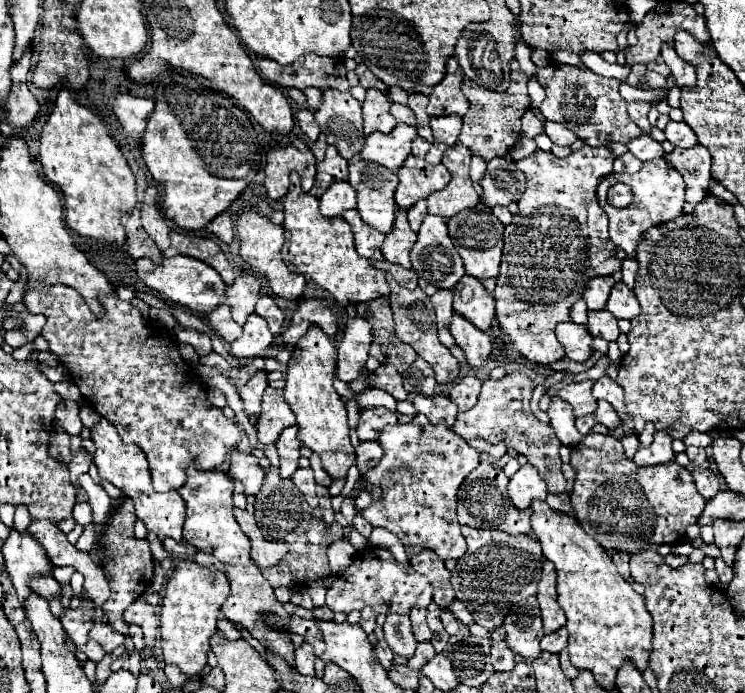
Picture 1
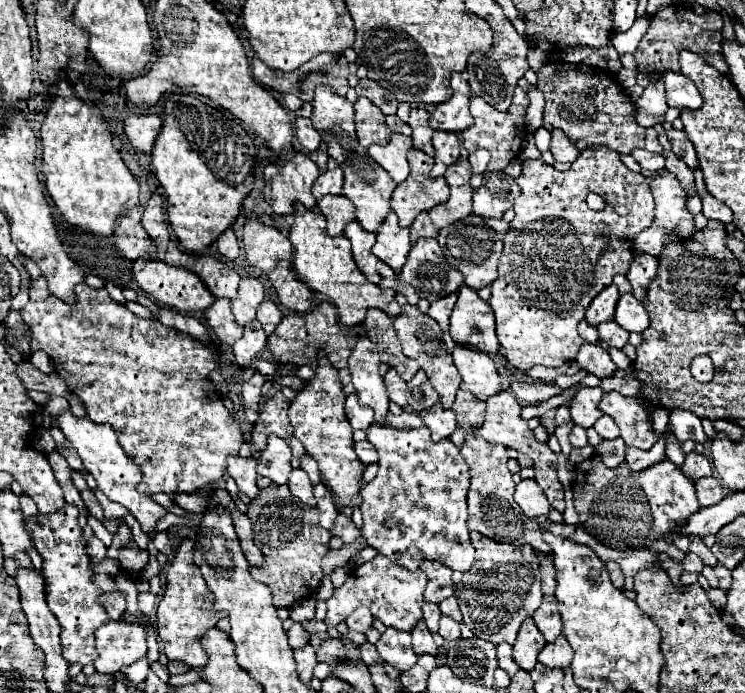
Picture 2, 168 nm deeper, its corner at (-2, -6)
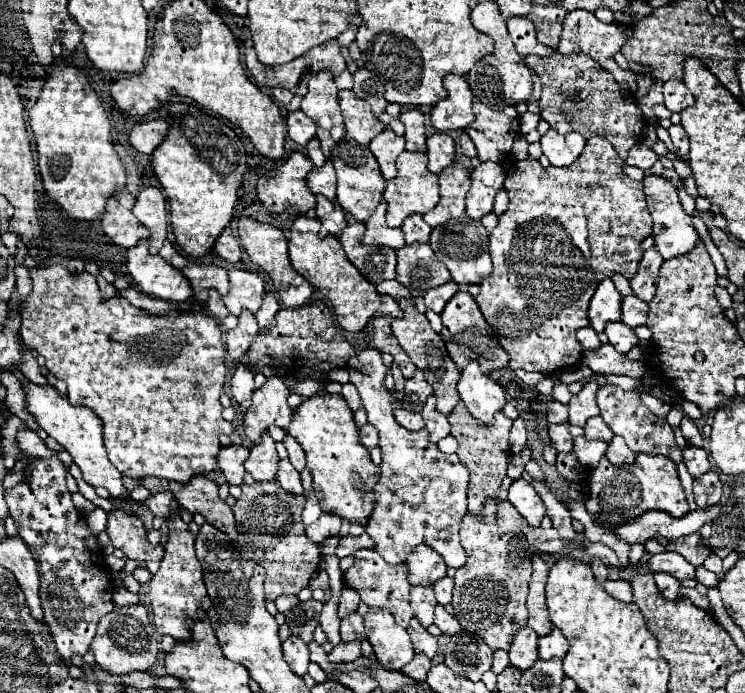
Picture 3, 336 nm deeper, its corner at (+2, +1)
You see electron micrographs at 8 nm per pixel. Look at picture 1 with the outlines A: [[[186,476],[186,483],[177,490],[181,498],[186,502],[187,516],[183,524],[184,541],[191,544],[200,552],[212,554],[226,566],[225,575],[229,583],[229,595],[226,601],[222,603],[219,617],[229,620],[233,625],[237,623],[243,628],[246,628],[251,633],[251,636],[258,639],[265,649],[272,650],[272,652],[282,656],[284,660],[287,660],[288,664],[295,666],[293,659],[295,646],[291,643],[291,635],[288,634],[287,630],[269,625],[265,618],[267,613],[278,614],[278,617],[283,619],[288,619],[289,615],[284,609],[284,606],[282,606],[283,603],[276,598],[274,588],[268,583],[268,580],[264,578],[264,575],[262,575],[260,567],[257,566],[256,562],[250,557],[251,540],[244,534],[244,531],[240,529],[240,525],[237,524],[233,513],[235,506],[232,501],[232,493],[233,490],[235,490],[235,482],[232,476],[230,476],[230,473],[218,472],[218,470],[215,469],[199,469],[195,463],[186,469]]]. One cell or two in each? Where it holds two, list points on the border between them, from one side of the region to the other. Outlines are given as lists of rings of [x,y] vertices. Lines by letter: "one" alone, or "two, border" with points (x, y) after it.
A: one

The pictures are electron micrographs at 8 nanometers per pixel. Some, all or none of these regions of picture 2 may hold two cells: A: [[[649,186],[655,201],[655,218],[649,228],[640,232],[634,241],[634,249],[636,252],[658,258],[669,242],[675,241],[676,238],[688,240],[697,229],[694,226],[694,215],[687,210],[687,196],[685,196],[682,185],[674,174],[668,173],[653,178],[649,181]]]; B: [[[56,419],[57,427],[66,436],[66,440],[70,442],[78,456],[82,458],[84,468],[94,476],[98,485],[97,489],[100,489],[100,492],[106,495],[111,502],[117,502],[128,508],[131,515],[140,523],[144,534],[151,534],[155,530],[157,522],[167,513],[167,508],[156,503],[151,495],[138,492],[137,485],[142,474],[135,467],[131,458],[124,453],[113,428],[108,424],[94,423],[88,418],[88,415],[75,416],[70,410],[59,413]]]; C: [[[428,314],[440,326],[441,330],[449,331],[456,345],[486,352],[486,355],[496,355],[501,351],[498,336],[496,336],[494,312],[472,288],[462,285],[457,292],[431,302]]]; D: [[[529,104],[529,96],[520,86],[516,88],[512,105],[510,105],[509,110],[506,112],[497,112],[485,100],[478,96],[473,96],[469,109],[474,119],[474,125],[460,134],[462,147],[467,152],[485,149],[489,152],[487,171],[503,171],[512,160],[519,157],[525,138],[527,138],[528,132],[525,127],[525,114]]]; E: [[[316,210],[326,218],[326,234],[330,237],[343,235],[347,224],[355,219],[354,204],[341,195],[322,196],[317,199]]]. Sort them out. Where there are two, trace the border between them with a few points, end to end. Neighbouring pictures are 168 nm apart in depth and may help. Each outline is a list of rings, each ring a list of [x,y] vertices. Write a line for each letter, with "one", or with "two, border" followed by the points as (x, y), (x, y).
A: one
B: one
C: two, border (457, 292), (456, 301), (449, 315), (449, 330)
D: one
E: one

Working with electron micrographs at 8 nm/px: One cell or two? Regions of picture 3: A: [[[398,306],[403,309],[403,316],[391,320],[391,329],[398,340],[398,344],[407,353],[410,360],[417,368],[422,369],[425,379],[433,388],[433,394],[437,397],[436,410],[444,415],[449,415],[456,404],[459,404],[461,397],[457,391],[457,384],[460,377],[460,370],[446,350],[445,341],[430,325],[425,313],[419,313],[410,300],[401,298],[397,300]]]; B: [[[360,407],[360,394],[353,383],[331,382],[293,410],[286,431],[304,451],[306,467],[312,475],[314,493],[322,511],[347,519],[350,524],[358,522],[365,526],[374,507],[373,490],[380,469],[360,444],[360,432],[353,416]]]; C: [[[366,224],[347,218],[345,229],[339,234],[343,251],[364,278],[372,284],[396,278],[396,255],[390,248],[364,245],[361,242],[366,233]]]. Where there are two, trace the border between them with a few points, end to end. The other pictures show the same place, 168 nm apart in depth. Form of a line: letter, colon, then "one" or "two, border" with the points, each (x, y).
A: one
B: two, border (322, 391), (338, 393), (347, 402), (353, 413)
C: one

